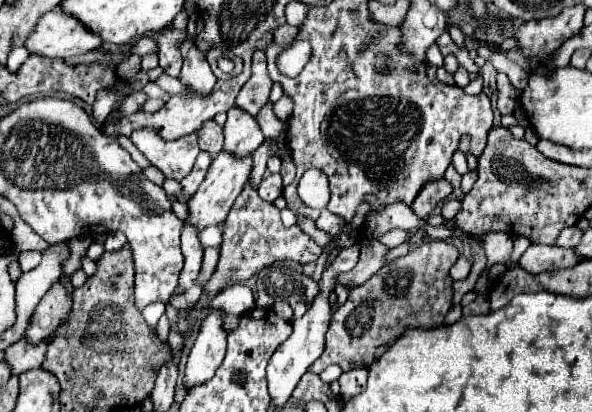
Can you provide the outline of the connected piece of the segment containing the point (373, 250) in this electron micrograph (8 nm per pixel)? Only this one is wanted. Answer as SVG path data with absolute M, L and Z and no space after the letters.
M368 240L362 246L362 254L360 254L358 266L354 270L346 272L346 274L338 274L336 284L346 286L348 290L352 290L356 286L362 286L370 276L374 276L386 264L386 260L384 260L386 252L388 252L388 248L382 246L378 240Z

